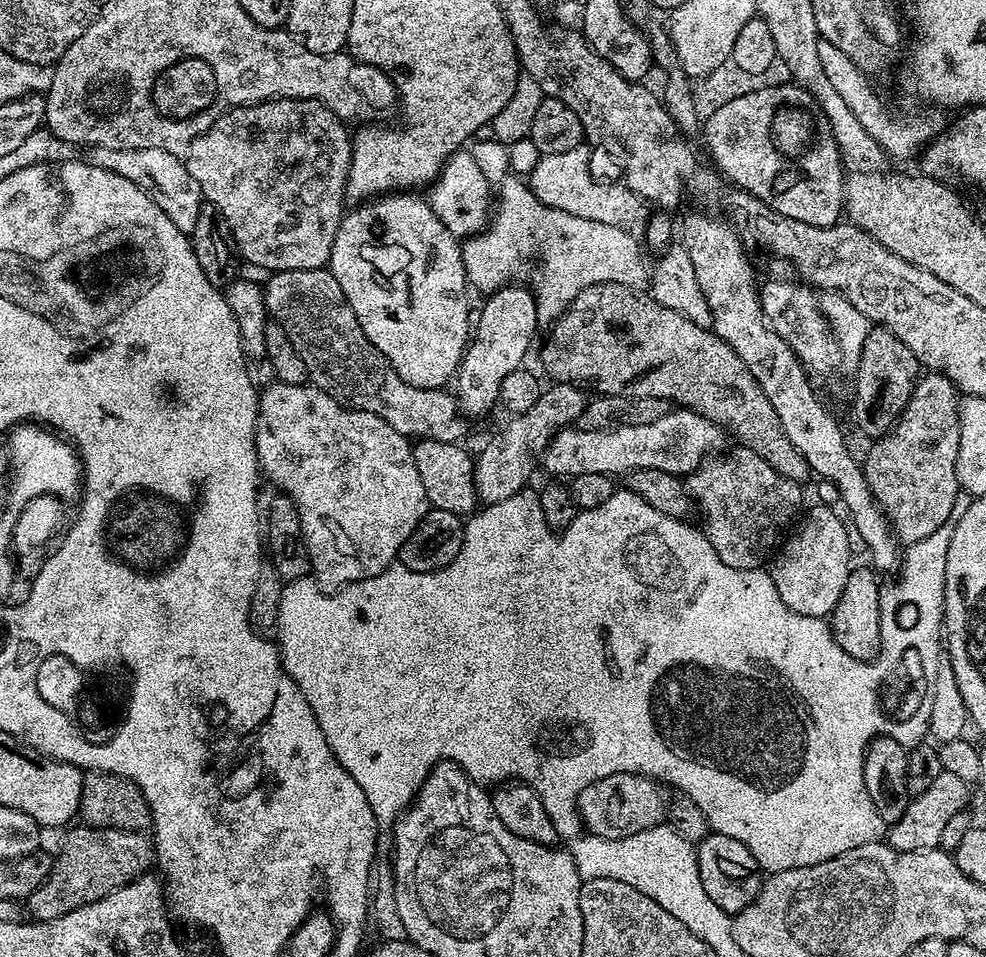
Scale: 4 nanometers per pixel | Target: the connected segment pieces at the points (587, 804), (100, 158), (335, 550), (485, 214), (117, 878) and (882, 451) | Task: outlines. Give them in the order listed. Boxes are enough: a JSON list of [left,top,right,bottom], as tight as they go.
[[578,772,670,840],[90,148,202,234],[256,382,429,594],[428,150,494,239],[26,826,154,922],[864,374,962,546]]

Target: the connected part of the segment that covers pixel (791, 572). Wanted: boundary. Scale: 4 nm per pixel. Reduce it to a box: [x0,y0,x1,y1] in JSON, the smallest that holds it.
[770,508,854,618]

